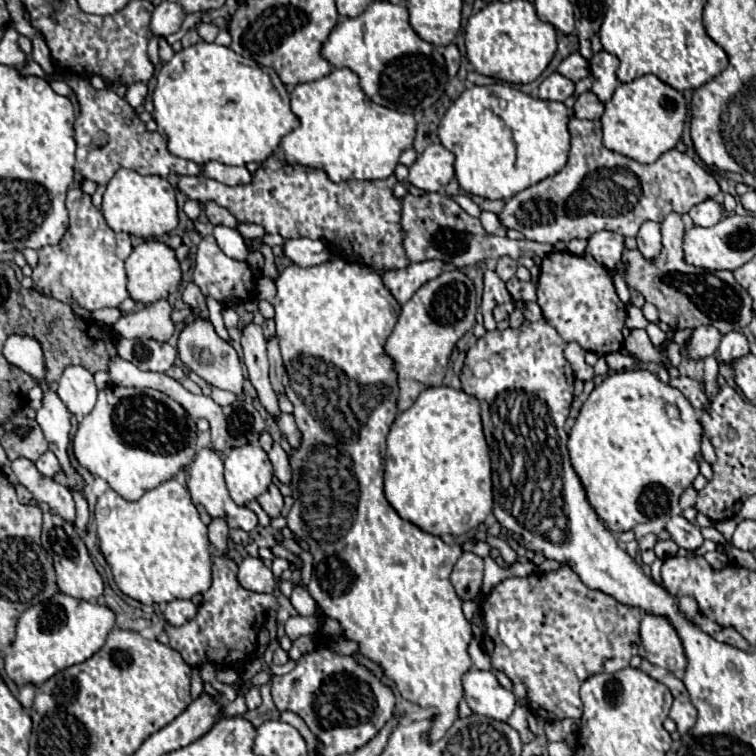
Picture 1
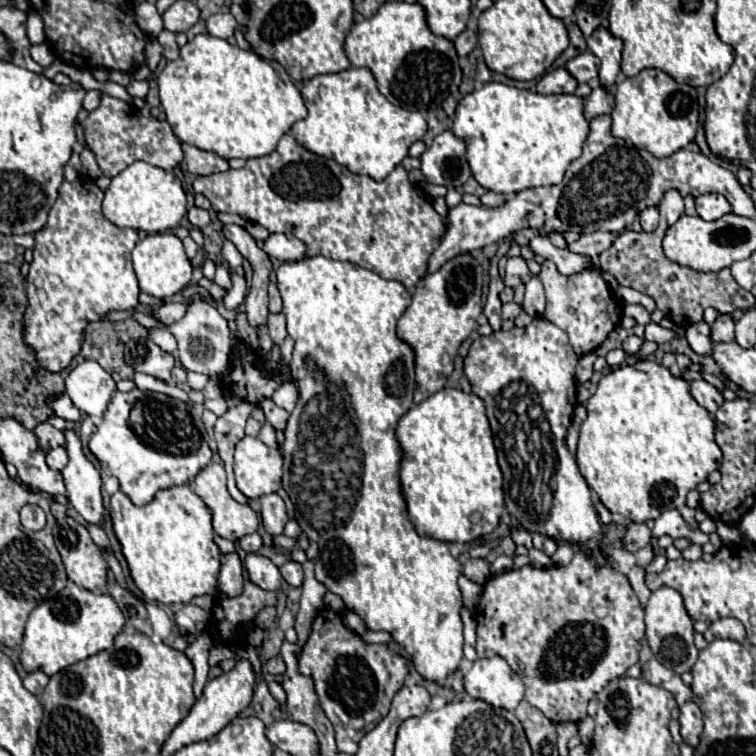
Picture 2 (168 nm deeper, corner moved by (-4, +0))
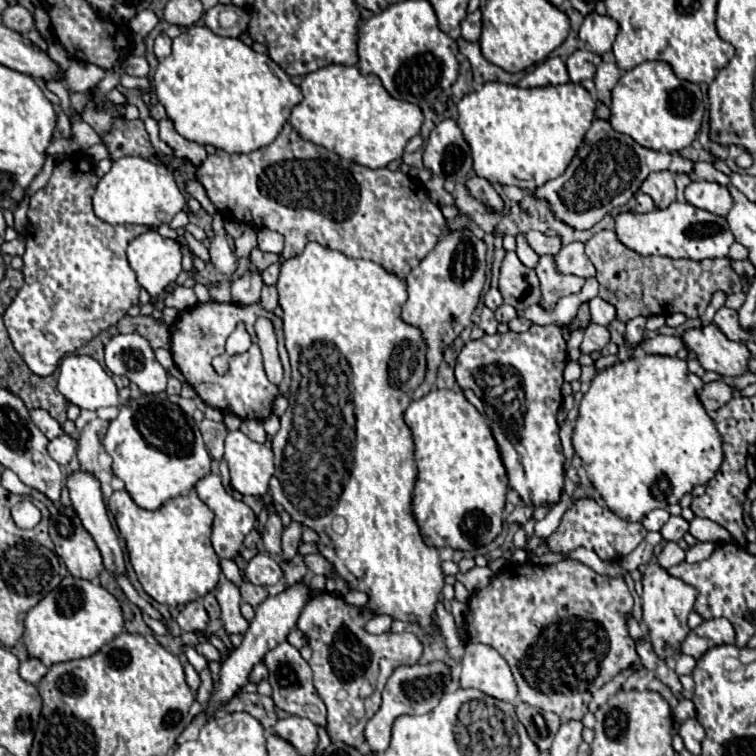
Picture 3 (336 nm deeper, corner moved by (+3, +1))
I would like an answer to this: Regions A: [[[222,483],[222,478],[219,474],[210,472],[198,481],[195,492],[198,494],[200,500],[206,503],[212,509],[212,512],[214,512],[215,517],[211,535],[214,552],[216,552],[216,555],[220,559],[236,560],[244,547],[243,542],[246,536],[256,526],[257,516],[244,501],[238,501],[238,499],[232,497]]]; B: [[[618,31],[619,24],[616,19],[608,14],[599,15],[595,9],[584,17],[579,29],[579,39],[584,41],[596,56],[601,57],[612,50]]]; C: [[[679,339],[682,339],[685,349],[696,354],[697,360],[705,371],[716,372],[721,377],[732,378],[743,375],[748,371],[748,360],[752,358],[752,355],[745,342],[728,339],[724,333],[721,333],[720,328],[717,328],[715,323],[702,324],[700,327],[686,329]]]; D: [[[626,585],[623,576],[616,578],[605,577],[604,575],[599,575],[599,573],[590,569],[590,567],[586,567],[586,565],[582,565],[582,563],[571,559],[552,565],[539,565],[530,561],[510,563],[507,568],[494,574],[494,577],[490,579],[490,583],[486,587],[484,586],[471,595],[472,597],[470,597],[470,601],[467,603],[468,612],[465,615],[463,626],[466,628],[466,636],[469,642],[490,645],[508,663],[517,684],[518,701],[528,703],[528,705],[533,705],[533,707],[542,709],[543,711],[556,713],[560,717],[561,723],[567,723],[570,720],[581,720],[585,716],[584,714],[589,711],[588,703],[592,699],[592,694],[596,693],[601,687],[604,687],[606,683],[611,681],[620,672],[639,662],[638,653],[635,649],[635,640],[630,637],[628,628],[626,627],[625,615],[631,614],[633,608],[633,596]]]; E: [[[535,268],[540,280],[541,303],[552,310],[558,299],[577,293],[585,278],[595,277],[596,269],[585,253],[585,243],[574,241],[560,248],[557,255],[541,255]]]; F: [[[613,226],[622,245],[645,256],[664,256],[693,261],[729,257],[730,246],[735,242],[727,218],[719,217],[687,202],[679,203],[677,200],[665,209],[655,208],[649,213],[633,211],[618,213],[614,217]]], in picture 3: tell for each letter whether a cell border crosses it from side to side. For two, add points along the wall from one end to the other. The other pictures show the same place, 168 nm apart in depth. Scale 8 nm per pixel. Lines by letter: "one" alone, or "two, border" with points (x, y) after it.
A: one
B: one
C: one
D: one
E: two, border (555, 256), (555, 267), (559, 272), (575, 274), (584, 278)
F: one

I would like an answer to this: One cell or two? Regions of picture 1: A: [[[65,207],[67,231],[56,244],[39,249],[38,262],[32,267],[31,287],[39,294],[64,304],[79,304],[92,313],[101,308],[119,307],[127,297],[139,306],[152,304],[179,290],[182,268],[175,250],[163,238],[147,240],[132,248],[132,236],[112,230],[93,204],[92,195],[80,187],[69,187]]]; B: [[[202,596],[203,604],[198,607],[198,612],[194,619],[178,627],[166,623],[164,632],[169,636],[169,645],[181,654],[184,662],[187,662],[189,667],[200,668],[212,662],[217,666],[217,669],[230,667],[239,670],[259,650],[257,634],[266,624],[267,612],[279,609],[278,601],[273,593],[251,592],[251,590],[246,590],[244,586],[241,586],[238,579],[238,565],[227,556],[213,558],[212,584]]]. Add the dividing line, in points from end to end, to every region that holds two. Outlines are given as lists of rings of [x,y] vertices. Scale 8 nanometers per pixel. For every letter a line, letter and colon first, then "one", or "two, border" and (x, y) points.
A: two, border (132, 248), (124, 260), (124, 270), (127, 278), (126, 289), (129, 296)
B: one

